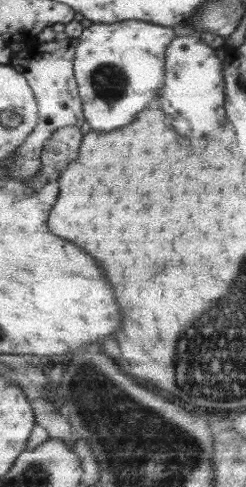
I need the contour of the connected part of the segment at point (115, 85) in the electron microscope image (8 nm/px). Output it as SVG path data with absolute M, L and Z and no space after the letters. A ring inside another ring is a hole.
M134 19L108 24L85 24L75 47L74 71L79 85L79 95L82 97L84 116L91 130L112 132L116 128L130 124L140 110L158 106L158 96L164 86L166 49L175 35L172 29L172 27Z

